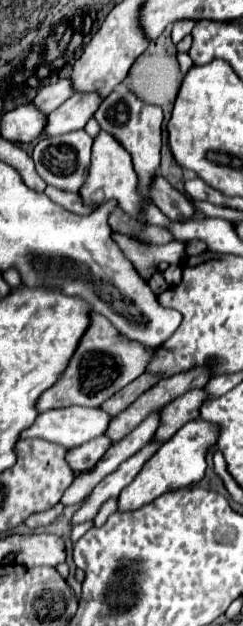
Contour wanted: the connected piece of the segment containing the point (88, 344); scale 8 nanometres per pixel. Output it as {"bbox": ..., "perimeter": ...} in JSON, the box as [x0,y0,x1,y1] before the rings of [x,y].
{"bbox":[37,313,153,413],"perimeter":[[[93,313],[93,323],[83,335],[79,347],[75,349],[63,377],[39,397],[37,411],[43,413],[49,409],[61,409],[71,405],[99,407],[111,395],[115,395],[133,379],[137,379],[149,365],[151,357],[153,357],[153,349],[149,345],[123,337],[103,315]]]}

